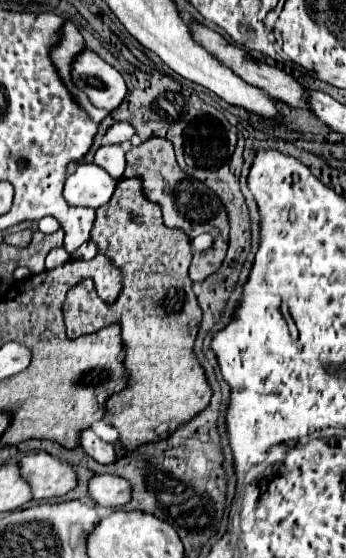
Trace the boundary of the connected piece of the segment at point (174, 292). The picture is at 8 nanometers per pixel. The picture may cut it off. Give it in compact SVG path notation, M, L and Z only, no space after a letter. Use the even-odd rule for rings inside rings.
M138 178L120 180L110 202L96 210L96 222L92 228L92 240L98 244L98 252L112 258L114 266L122 270L124 288L114 304L106 304L98 298L92 280L82 280L74 286L64 302L64 322L68 330L68 338L80 338L82 334L98 332L100 328L120 322L122 340L126 346L124 366L130 374L128 388L120 394L114 394L106 402L104 420L112 424L120 432L120 446L126 450L136 450L146 442L160 442L168 438L178 426L190 422L194 414L200 414L212 398L212 388L208 384L206 372L200 366L194 354L194 340L200 330L202 310L196 302L196 294L192 292L192 280L188 278L190 266L190 240L180 232L166 228L162 222L162 210L158 204L150 202L142 194L142 182ZM132 214L138 218L132 220Z

